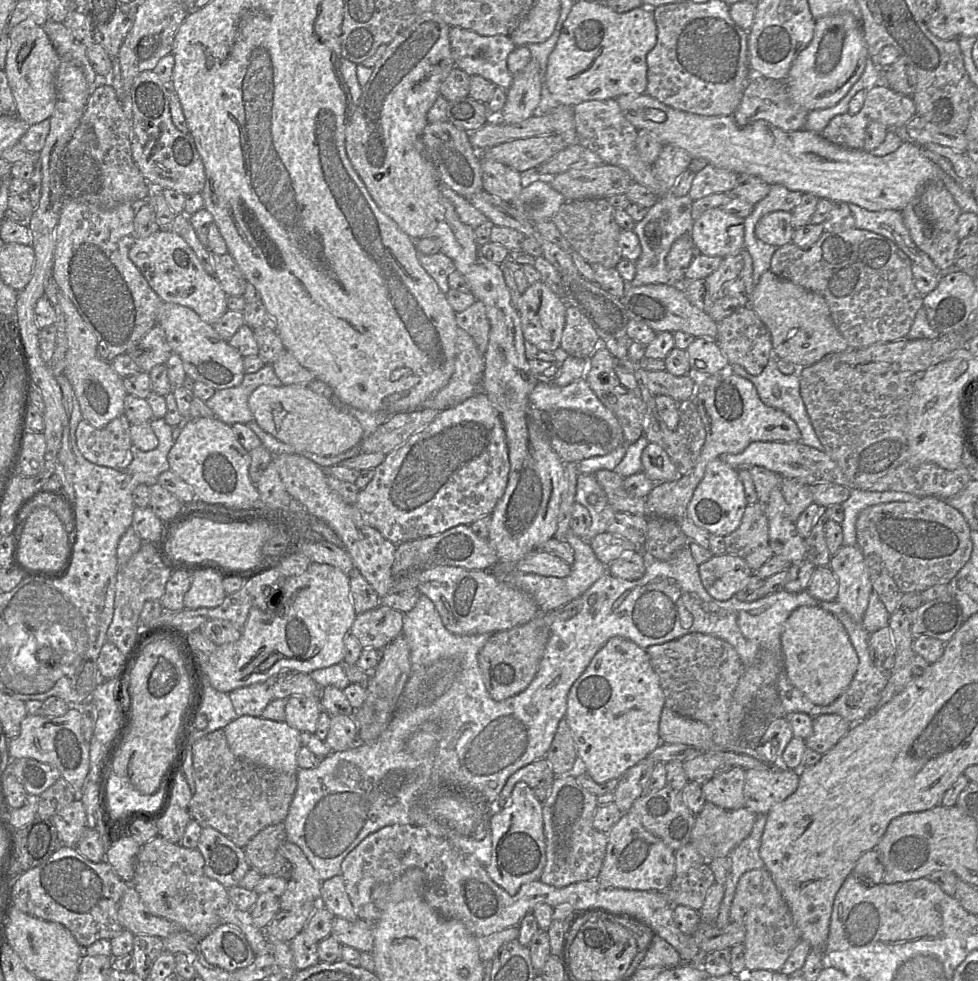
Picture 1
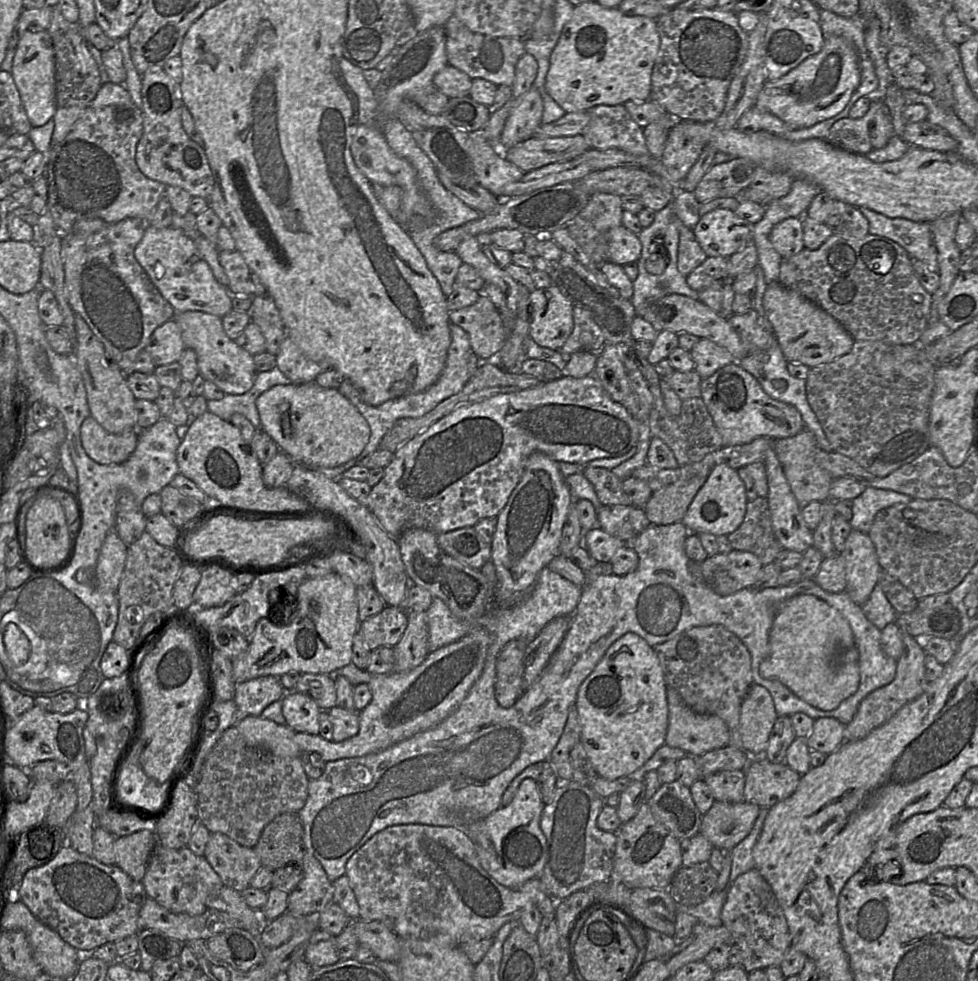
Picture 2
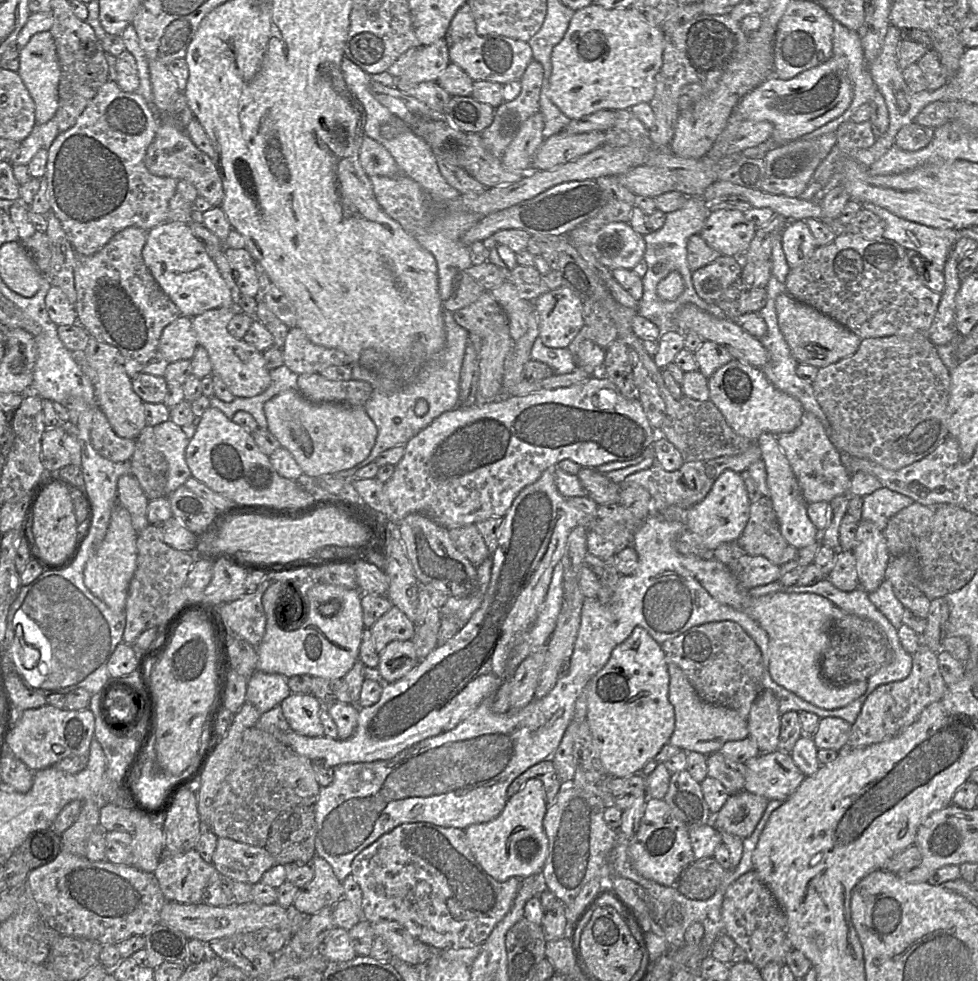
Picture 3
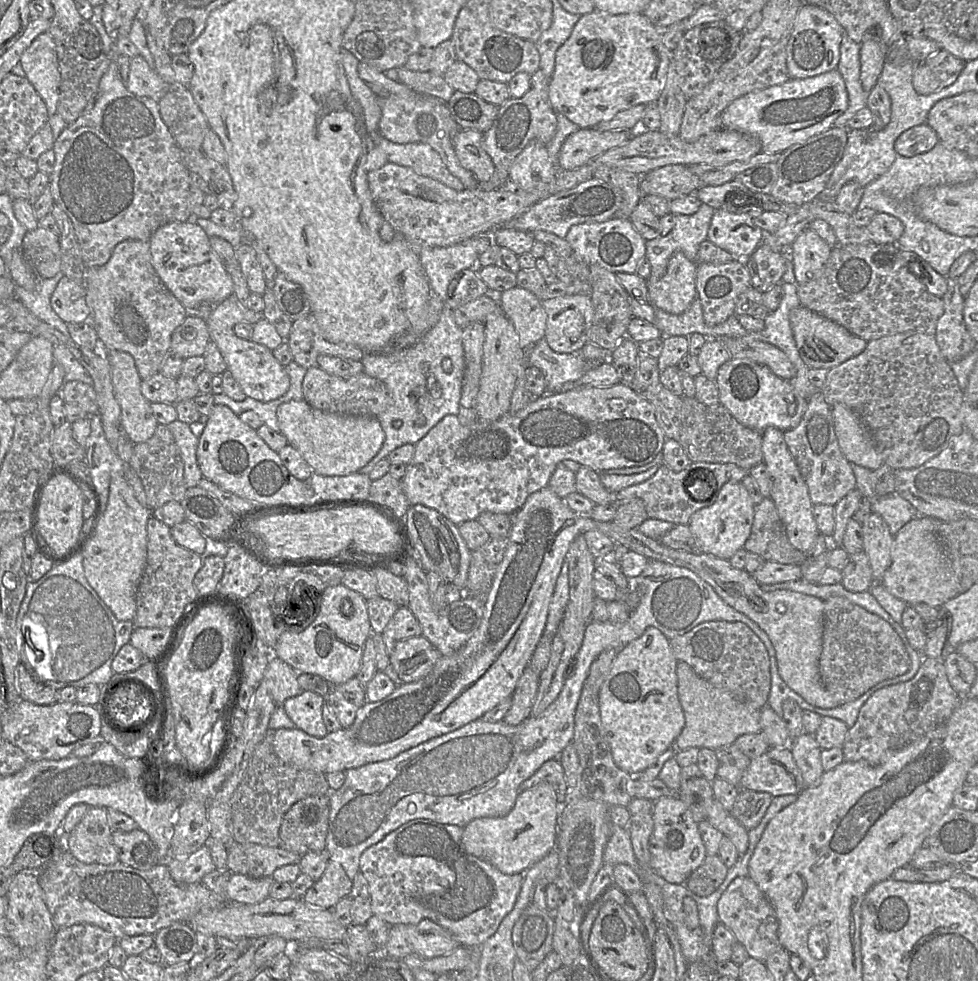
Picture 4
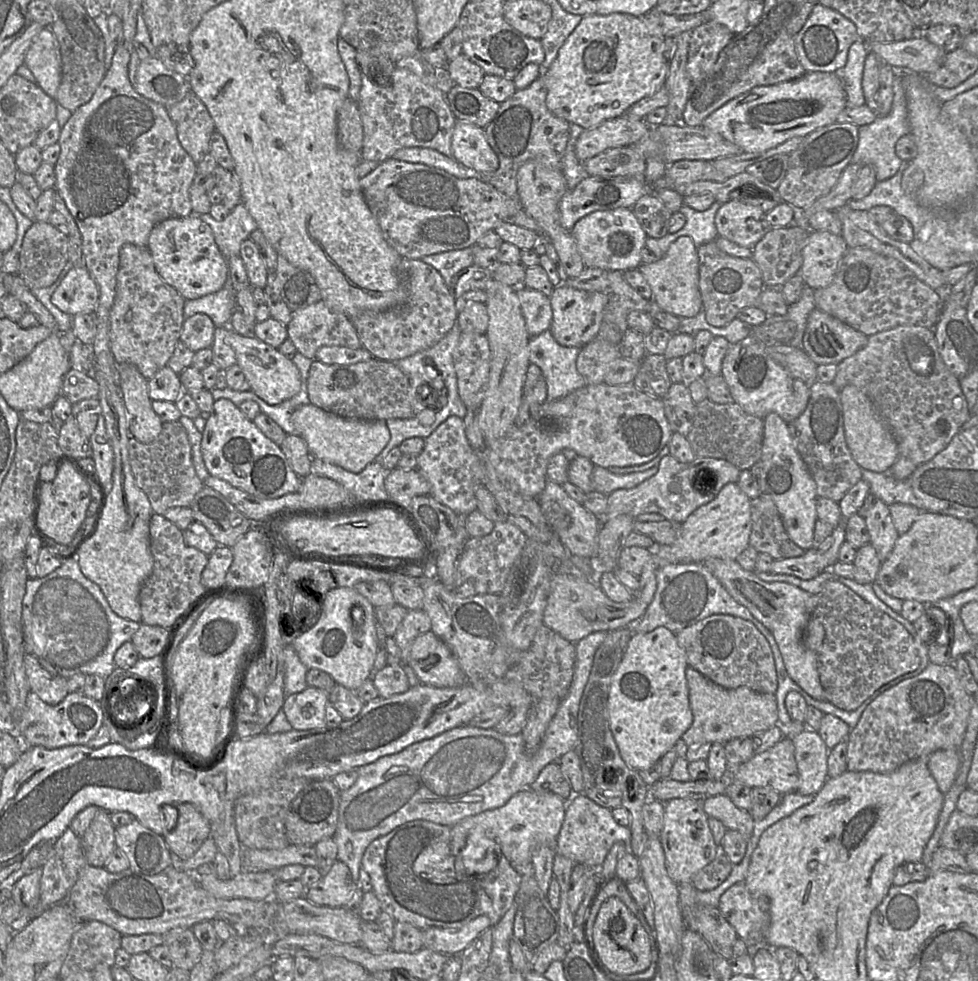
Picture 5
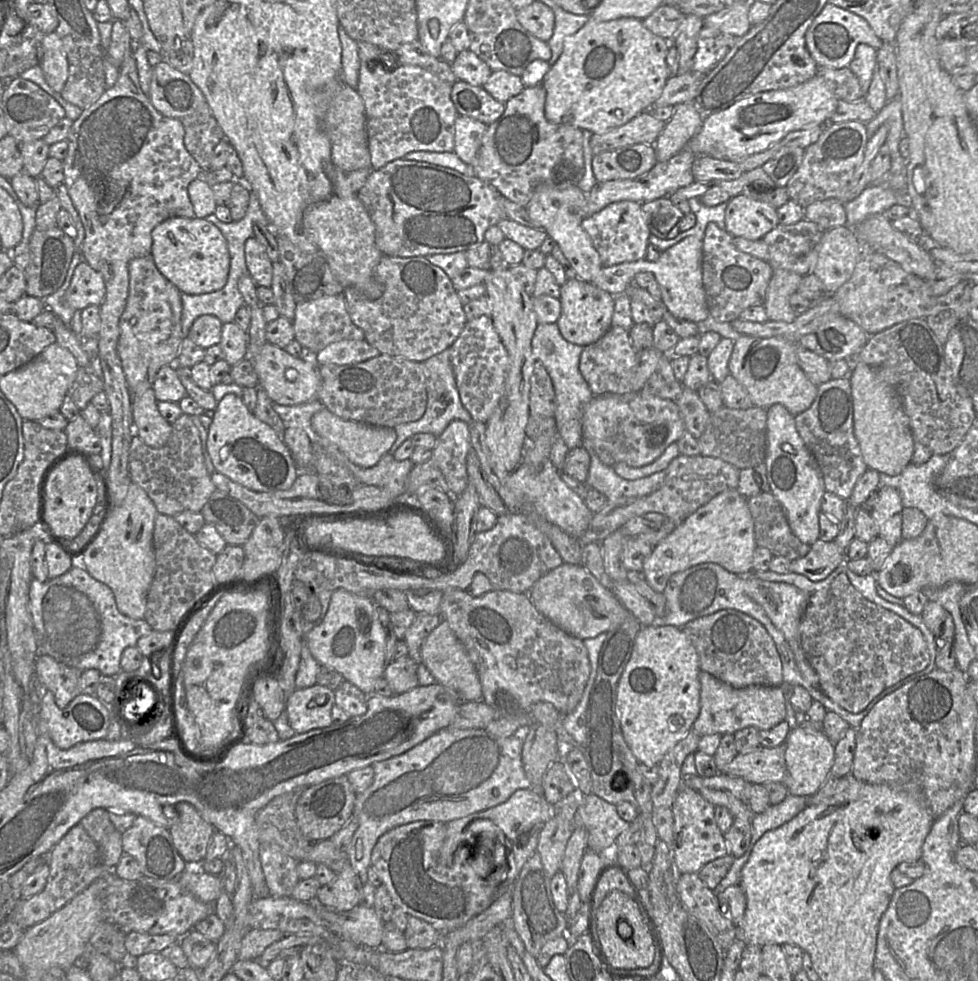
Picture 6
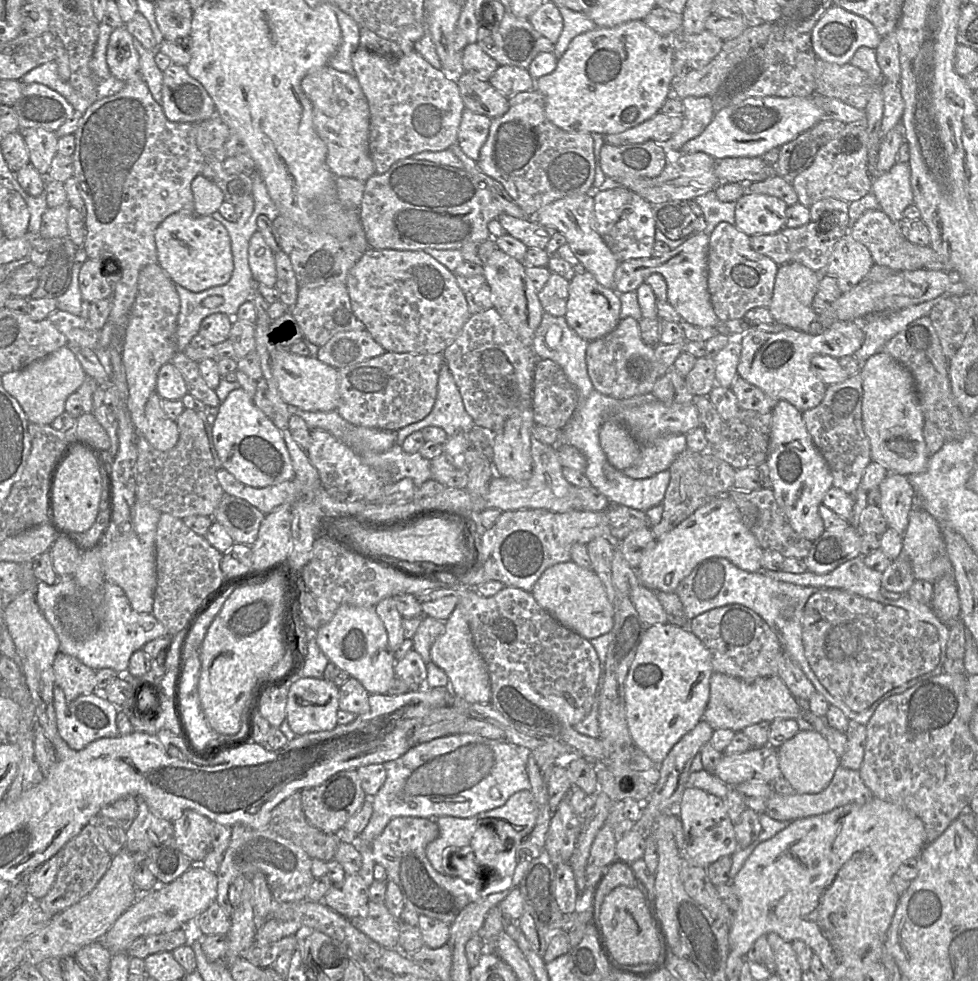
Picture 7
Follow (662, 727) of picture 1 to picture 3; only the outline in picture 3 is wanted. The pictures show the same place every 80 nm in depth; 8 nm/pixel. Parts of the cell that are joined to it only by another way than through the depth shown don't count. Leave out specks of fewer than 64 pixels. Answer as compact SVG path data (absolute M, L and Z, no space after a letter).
M668 662L669 701L674 707L675 728L669 744L686 752L698 752L706 756L718 752L729 741L742 740L749 736L747 718L736 710L703 701L689 682L682 669Z

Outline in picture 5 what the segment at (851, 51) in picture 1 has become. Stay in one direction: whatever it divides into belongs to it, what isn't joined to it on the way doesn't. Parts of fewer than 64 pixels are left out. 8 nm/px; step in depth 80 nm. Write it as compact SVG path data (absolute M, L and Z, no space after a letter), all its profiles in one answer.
M810 72L792 81L756 87L740 95L708 116L702 127L718 133L745 153L762 153L792 137L806 137L817 129L837 122L837 116L845 107L846 95L839 73Z

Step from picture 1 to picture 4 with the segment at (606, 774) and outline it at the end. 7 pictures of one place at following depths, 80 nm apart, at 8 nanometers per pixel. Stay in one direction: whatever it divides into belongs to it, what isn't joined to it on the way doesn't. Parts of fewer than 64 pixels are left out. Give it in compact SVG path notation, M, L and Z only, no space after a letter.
M648 627L615 658L599 692L599 709L613 760L633 775L652 766L673 744L685 726L678 695L678 660L660 630Z

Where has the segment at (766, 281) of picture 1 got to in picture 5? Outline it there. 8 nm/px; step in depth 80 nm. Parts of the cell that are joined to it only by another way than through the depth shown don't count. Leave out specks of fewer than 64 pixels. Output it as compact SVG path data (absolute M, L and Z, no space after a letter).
M815 309L807 318L802 349L817 365L839 365L865 348L868 339L862 332Z

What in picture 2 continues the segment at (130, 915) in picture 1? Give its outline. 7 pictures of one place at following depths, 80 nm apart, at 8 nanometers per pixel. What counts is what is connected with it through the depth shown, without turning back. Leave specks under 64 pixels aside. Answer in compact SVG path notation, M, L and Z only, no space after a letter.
M149 897L141 906L138 924L141 929L159 930L182 943L194 939L206 941L230 928L243 929L242 923L226 912L207 908L196 916L174 913Z

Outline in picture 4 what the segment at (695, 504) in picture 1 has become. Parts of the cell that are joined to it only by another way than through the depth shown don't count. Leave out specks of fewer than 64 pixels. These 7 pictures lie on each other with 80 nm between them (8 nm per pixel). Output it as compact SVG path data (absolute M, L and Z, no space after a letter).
M728 481L725 483L720 489L716 501L692 514L687 524L699 543L701 553L729 560L743 548L750 536L754 519L754 505L742 482Z

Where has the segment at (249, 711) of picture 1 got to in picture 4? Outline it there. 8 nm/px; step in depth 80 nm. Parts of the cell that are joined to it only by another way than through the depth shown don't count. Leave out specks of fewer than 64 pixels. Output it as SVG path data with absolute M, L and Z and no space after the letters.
M272 656L265 669L263 680L276 706L282 705L287 698L302 693L297 677L298 672L281 659Z

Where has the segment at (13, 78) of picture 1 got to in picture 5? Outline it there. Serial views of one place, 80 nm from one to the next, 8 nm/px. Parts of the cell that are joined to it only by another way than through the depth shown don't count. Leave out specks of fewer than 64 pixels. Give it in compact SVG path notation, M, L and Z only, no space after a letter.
M43 28L26 53L24 65L36 79L36 84L56 100L61 84L62 65L60 46L50 28Z

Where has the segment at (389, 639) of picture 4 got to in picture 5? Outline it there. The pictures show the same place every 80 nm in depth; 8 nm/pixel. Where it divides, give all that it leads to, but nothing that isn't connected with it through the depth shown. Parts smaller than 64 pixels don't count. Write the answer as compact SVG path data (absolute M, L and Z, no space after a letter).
M408 610L392 636L401 649L401 663L409 657L413 641L431 630L431 620L423 610Z

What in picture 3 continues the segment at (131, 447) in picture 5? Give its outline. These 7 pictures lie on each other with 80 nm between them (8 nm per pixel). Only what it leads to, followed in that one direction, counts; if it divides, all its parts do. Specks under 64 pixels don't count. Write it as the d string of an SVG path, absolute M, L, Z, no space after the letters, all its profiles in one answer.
M146 426L135 442L130 458L132 474L138 479L148 500L167 496L168 463L156 443L153 426Z

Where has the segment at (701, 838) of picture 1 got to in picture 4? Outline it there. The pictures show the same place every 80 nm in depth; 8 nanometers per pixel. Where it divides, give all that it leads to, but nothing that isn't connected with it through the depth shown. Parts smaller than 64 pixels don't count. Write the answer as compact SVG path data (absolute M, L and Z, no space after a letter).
M741 789L730 814L748 831L758 826L773 796L766 792Z

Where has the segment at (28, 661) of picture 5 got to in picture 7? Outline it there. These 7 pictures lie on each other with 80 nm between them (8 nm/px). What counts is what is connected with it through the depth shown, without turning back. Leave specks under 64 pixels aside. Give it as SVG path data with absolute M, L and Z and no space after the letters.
M61 652L56 655L52 667L55 684L62 689L67 701L93 693L96 686L96 670Z

